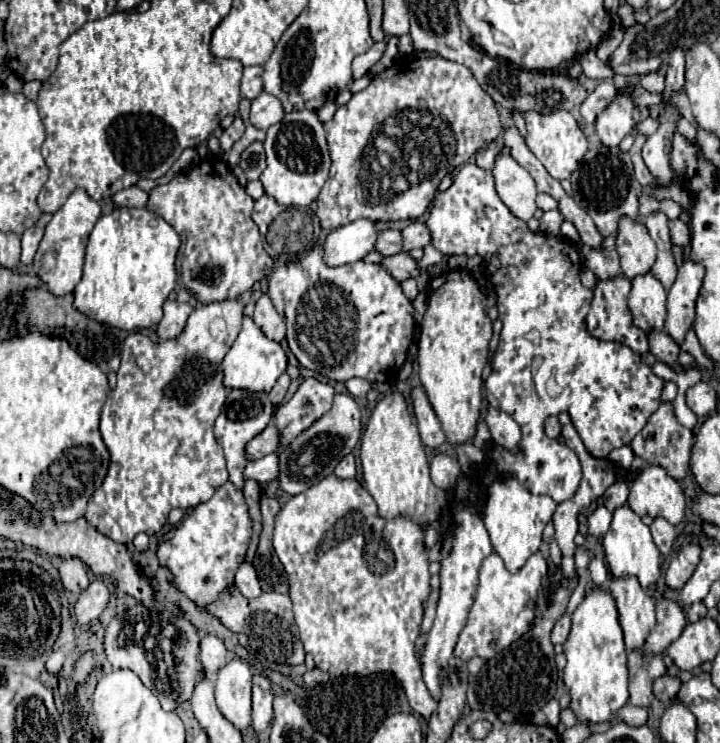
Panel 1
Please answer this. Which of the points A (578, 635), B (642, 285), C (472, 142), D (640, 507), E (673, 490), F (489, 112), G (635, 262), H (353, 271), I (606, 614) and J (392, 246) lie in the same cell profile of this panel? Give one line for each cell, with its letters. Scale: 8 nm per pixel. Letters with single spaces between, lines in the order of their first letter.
A I
B
C F
D E
G
H
J

